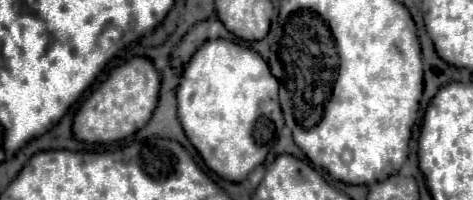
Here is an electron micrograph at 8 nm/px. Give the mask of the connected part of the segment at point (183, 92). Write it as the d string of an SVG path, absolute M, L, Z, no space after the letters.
M224 38L206 40L194 52L176 88L176 100L178 100L178 116L188 140L200 152L206 166L210 170L216 170L216 174L220 174L224 180L230 182L246 180L246 176L266 160L268 152L274 146L276 122L284 122L278 104L278 80L270 74L268 64L256 50L244 48Z

